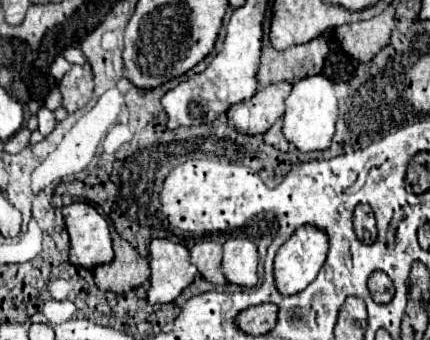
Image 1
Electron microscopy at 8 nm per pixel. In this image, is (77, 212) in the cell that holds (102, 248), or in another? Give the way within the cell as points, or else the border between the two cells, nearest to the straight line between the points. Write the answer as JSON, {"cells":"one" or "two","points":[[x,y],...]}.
{"cells":"one","points":[[87,231]]}

